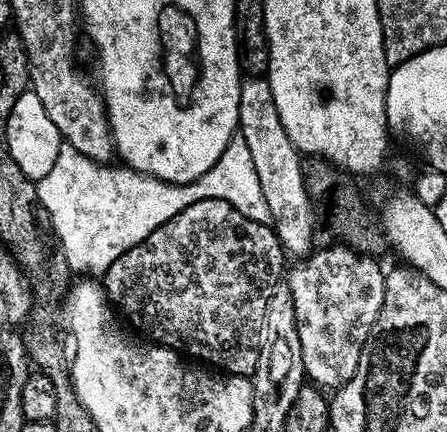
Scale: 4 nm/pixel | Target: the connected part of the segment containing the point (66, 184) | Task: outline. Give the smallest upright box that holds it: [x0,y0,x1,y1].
[37,133,271,273]

